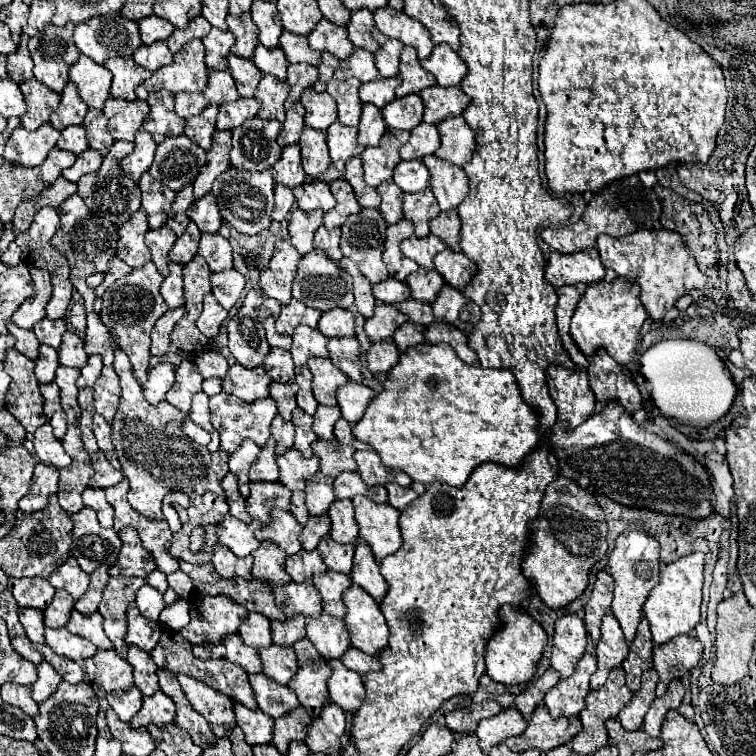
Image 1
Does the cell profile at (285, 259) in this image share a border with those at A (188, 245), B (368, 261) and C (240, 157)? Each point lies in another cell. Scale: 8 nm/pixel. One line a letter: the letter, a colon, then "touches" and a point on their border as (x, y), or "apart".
A: apart
B: apart
C: apart

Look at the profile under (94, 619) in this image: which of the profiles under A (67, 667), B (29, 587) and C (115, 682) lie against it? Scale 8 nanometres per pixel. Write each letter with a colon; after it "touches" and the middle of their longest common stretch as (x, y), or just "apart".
A: apart
B: apart
C: touches (106, 649)

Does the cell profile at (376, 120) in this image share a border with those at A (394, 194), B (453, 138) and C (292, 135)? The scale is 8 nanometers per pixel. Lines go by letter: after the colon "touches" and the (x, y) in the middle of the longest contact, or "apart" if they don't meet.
A: apart
B: apart
C: apart

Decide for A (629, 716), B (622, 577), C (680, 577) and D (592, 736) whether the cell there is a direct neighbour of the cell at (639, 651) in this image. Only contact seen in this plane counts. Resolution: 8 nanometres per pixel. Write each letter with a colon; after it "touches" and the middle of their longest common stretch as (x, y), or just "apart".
A: touches (640, 680)
B: touches (636, 630)
C: touches (649, 629)
D: touches (625, 680)

